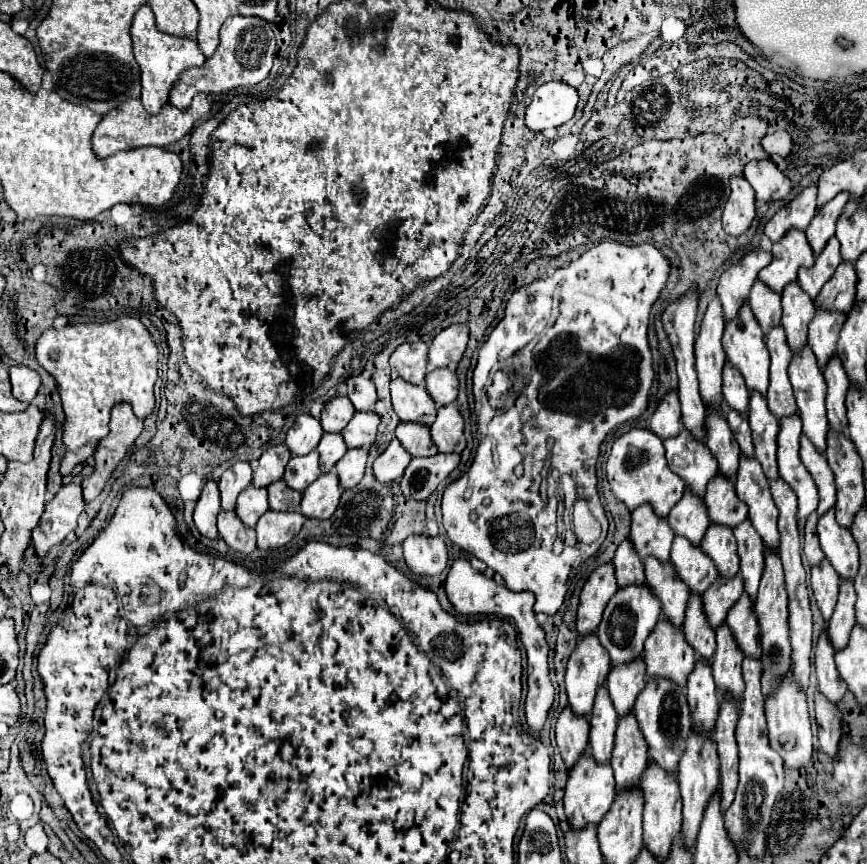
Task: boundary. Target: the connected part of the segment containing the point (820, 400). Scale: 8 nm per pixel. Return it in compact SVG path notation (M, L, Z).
M805 348L803 354L793 356L791 366L789 366L789 380L793 384L793 394L797 400L797 408L799 408L799 418L803 420L803 434L811 440L811 444L825 454L827 450L827 434L829 434L829 422L827 422L827 408L825 408L825 396L827 396L827 384L823 378L823 372L817 366L815 354Z

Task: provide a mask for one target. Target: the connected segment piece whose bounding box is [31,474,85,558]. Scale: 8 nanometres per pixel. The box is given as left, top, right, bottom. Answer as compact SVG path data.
M77 474L73 482L63 486L55 494L55 498L45 506L39 526L31 534L39 558L43 558L51 546L63 542L77 528L77 518L85 506L81 494L81 482L83 474Z

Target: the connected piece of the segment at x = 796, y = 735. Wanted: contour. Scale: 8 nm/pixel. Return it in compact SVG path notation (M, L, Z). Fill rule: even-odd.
M791 672L785 674L785 680L779 686L779 690L775 690L775 694L765 702L765 712L767 712L767 726L769 726L769 744L783 758L785 768L801 768L803 764L807 764L813 756L811 722L809 722L805 694L793 682Z

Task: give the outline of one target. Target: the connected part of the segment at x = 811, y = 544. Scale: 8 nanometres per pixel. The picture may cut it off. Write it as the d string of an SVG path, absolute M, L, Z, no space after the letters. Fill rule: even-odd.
M813 512L809 518L807 518L807 526L805 526L805 540L803 540L803 552L805 552L805 558L809 562L809 566L819 566L823 562L823 550L819 546L819 538L815 534L817 530L817 514Z

